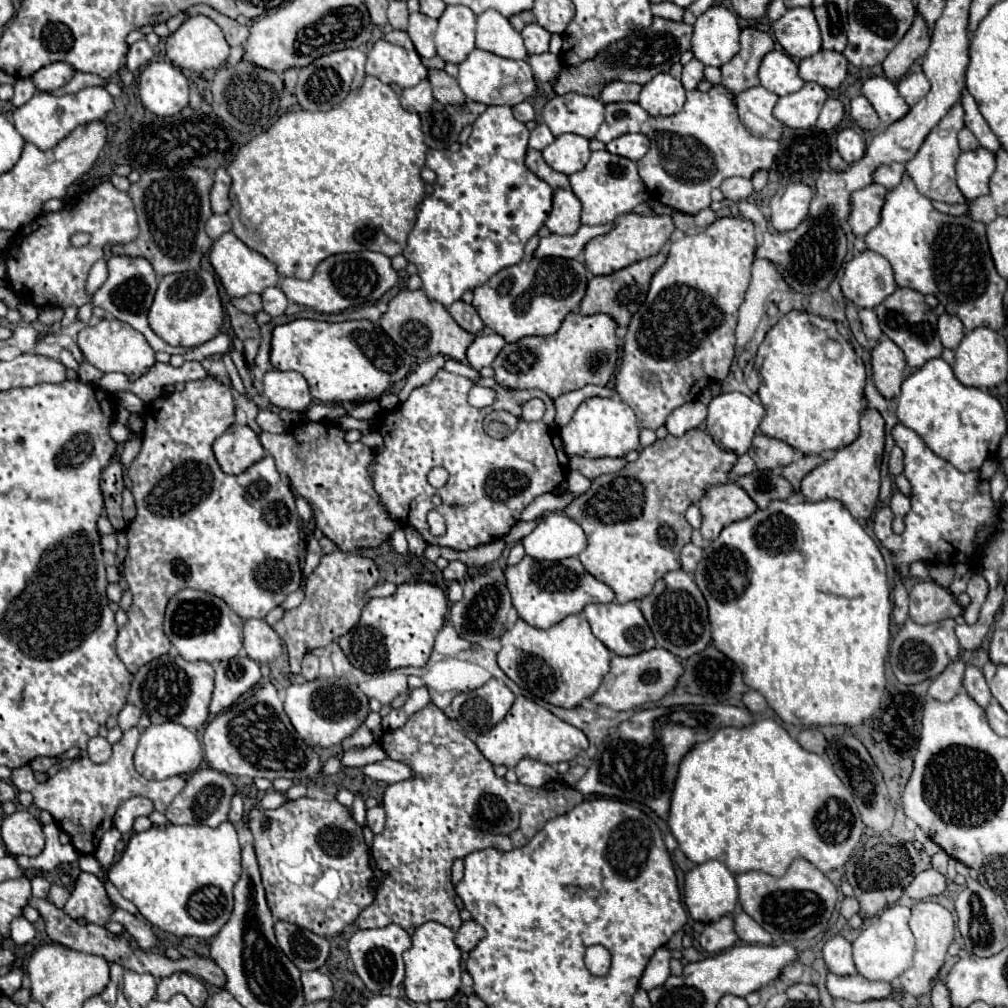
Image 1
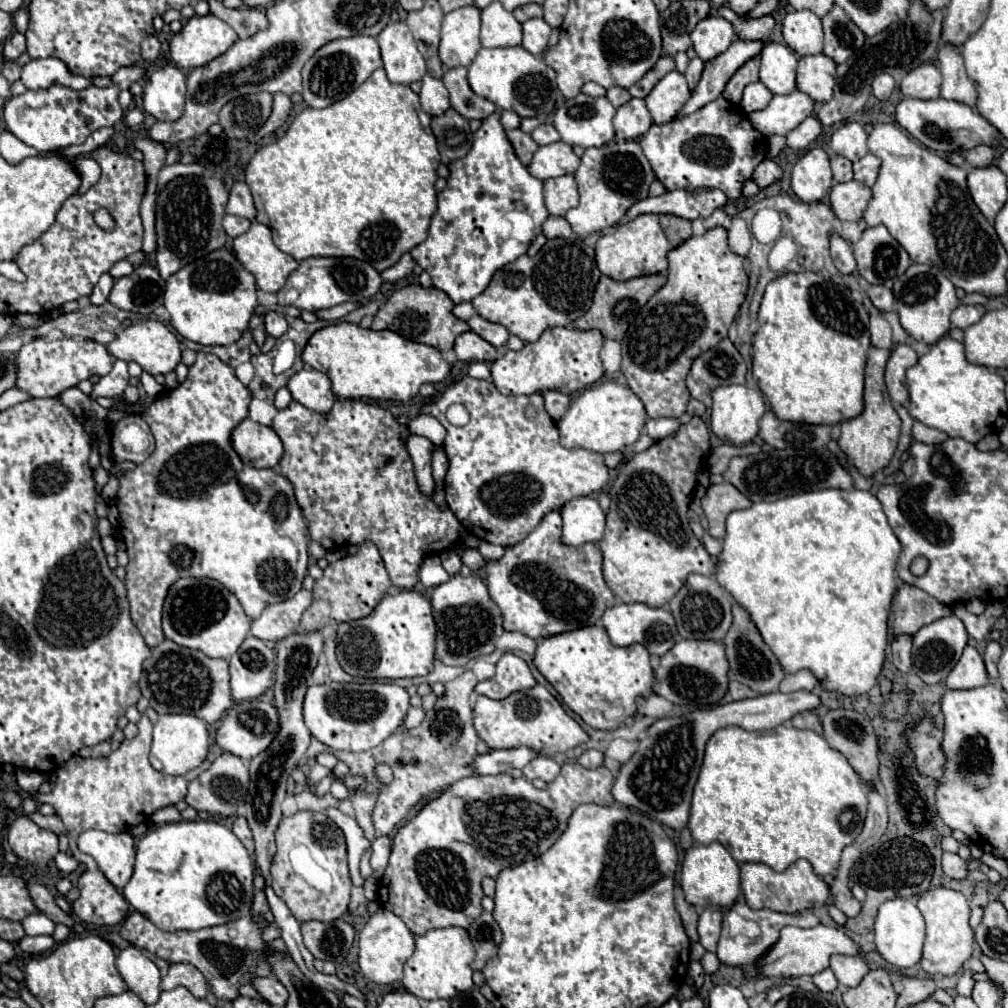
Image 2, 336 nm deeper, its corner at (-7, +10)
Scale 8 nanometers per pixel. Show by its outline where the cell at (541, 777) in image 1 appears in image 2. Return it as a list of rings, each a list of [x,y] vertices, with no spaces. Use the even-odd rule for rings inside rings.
[[[538,756],[522,772],[524,772],[524,776],[528,780],[542,778],[546,782],[552,782],[560,774],[560,764],[556,760],[552,760],[552,758],[548,758],[548,756]]]

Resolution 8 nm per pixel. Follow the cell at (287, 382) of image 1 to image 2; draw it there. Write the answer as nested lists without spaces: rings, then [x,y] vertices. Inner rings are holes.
[[[304,366],[298,374],[290,378],[288,390],[292,392],[292,398],[296,402],[318,414],[326,414],[336,400],[330,378],[324,372],[314,370],[310,366]]]

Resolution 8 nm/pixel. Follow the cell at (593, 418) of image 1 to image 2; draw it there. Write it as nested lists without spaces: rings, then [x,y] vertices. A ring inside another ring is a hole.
[[[602,382],[584,388],[572,398],[566,414],[558,422],[560,444],[564,448],[586,448],[600,454],[616,452],[632,446],[638,440],[644,424],[646,410],[640,398],[630,388],[618,386],[616,382]]]

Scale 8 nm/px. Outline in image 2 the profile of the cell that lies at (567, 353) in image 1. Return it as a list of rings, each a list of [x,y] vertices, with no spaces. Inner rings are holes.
[[[550,328],[538,342],[526,344],[520,352],[508,350],[504,356],[492,362],[492,382],[502,394],[544,394],[548,390],[558,390],[562,394],[572,394],[584,390],[586,386],[598,382],[604,376],[600,350],[604,336],[598,330],[568,330]]]

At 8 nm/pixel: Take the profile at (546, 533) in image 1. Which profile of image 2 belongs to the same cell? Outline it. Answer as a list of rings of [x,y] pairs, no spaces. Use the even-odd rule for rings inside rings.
[[[582,496],[566,502],[560,510],[564,528],[562,542],[568,546],[582,546],[588,542],[600,542],[604,536],[606,514],[592,496]]]

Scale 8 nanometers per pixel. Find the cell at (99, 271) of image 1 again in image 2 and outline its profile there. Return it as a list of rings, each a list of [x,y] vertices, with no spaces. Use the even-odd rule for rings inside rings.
[[[120,260],[120,262],[116,262],[116,264],[110,268],[110,274],[112,274],[114,278],[122,278],[122,276],[128,276],[128,274],[132,274],[132,270],[134,270],[134,266],[132,266],[130,262],[126,262],[126,260]]]

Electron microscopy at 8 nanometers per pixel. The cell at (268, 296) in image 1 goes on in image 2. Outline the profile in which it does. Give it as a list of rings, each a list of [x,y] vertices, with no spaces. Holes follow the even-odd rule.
[[[276,312],[266,314],[266,334],[270,334],[272,338],[280,338],[286,330],[288,330],[288,324],[286,324],[284,316],[280,316]]]

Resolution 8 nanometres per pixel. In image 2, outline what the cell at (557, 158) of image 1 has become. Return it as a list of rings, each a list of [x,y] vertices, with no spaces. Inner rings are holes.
[[[564,142],[540,146],[528,164],[528,172],[538,180],[548,180],[564,174],[574,174],[580,166],[580,158]]]

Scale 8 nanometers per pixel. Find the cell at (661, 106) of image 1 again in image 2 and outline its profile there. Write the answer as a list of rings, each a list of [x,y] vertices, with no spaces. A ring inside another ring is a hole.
[[[676,70],[666,74],[646,96],[646,106],[652,114],[654,124],[668,124],[670,120],[674,120],[688,98],[690,90],[686,78]]]

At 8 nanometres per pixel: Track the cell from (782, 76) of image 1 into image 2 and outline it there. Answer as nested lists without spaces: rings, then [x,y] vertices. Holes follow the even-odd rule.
[[[766,44],[760,54],[760,82],[772,94],[790,94],[796,90],[798,56],[784,44]]]

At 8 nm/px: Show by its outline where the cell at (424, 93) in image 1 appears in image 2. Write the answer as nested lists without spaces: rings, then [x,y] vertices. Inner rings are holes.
[[[424,76],[422,78],[422,92],[420,92],[420,104],[422,110],[430,116],[440,116],[450,108],[448,102],[448,90],[442,84],[442,80],[432,78],[432,76]]]

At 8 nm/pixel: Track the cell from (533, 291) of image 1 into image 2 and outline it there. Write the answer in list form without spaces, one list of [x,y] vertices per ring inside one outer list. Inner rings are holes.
[[[554,238],[548,240],[534,258],[524,254],[516,262],[500,268],[472,304],[484,320],[502,324],[524,342],[536,342],[544,330],[568,326],[584,316],[592,306],[598,280],[600,270],[594,260],[594,250],[586,242],[580,238]]]

